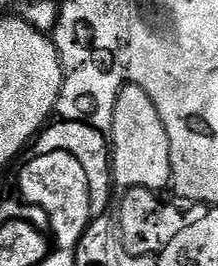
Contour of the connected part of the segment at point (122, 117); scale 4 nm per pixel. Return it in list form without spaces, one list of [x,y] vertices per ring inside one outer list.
[[[126,84],[125,90],[113,105],[113,137],[111,133],[111,177],[126,189],[151,189],[161,191],[169,185],[171,155],[167,143],[167,131],[155,103],[138,85]]]

